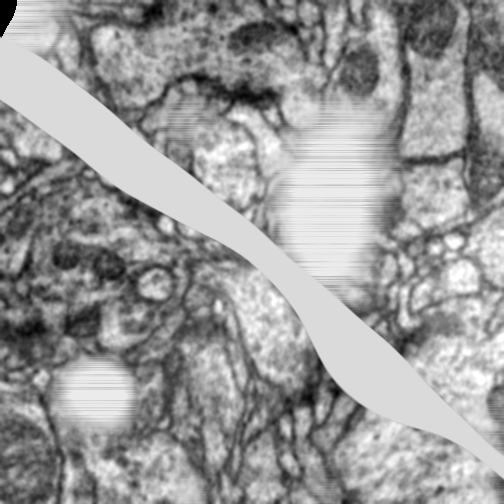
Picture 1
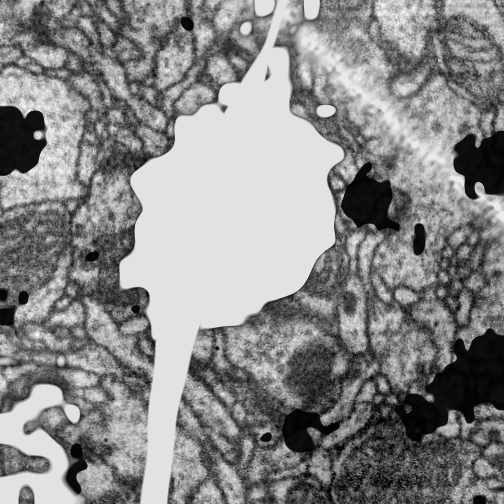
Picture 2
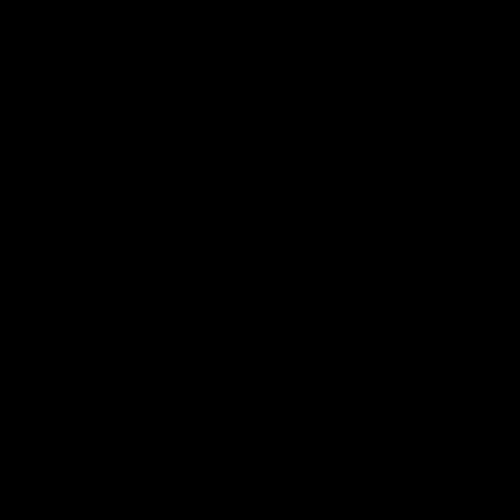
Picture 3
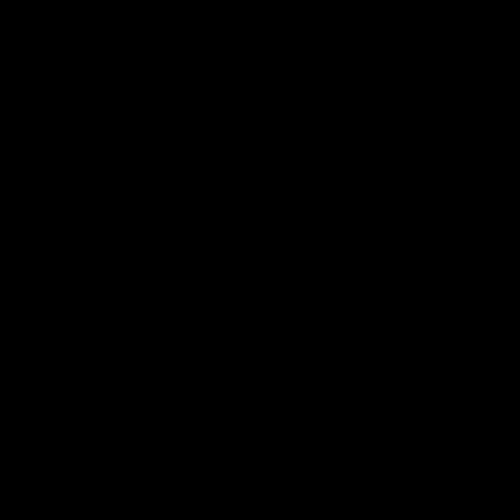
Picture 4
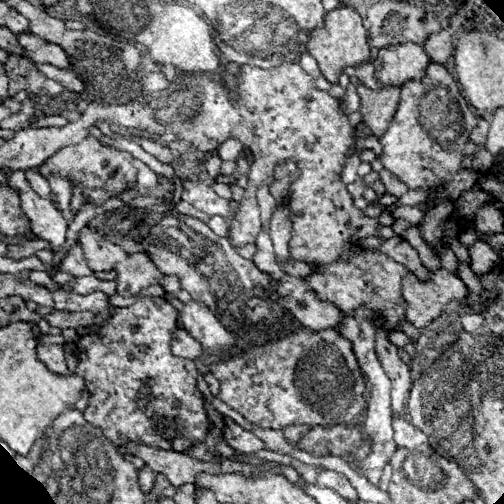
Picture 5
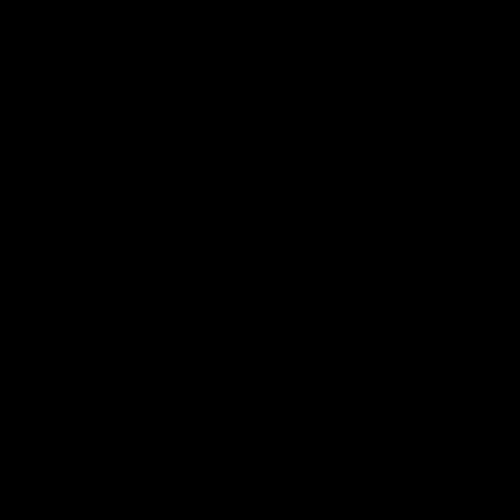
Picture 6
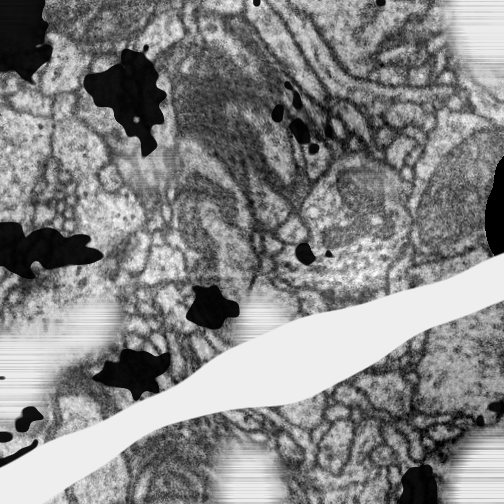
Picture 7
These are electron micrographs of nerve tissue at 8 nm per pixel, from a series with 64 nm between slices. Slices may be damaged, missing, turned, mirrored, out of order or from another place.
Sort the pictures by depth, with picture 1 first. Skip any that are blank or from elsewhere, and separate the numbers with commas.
1, 7, 2, 5

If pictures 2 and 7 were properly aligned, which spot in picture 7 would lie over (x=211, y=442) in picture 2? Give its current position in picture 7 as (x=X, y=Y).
(x=280, y=15)

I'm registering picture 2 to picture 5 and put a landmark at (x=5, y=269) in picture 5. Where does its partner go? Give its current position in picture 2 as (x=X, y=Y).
(x=111, y=57)

